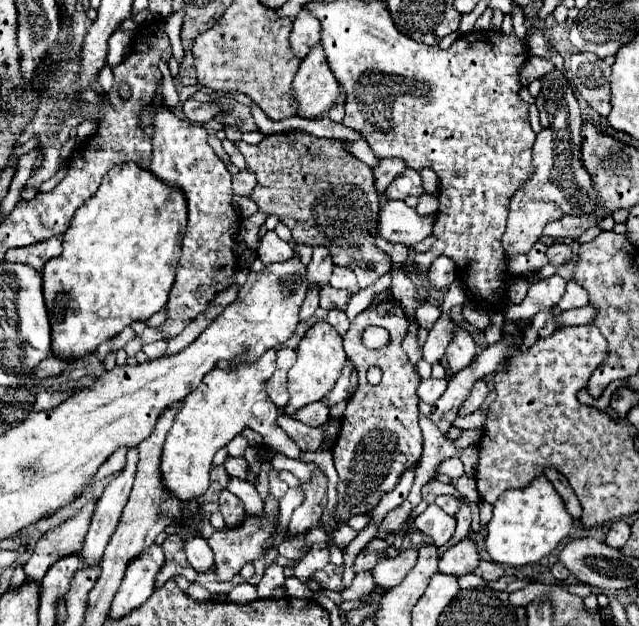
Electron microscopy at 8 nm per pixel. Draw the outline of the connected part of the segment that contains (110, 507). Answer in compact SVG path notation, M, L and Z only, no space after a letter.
M129 449L127 453L127 467L105 487L103 495L99 497L95 505L95 513L89 525L89 531L85 535L85 543L81 549L81 559L85 567L95 567L101 563L101 555L105 551L105 545L115 531L121 511L129 499L129 491L133 487L135 479L135 467L137 467L137 449Z

